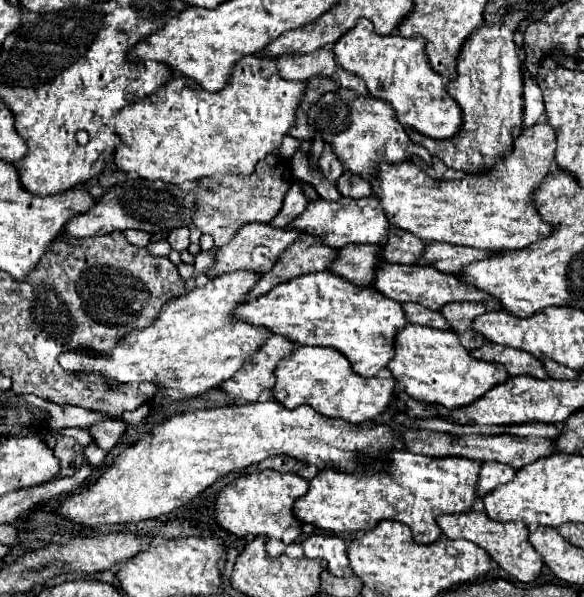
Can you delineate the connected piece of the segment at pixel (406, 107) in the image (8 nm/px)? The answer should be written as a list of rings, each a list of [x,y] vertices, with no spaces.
[[[361,18],[353,30],[339,38],[333,52],[341,68],[357,74],[367,84],[373,98],[381,98],[393,106],[403,126],[411,126],[437,140],[451,138],[461,132],[461,106],[453,102],[445,90],[443,78],[427,62],[425,40],[421,36],[379,36],[373,30],[373,24],[367,18]]]

